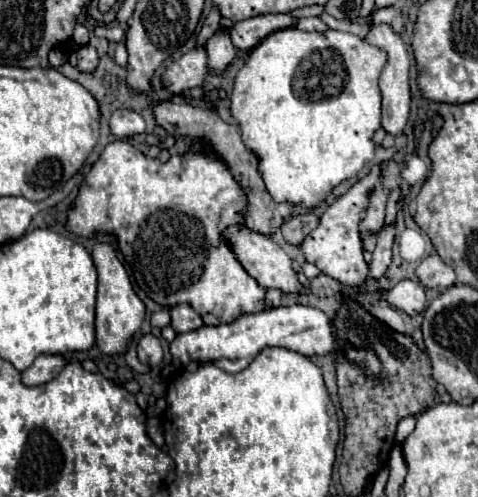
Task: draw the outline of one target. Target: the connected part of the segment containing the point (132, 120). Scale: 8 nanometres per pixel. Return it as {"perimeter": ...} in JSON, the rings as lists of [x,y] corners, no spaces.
{"perimeter":[[[121,108],[111,114],[109,128],[111,128],[111,134],[115,134],[117,138],[131,138],[131,136],[145,132],[145,122],[143,122],[141,114]]]}

